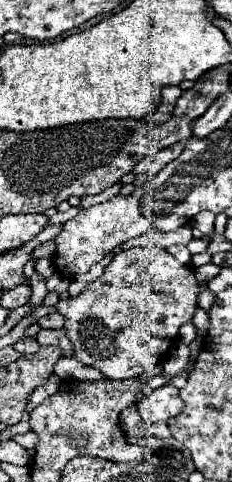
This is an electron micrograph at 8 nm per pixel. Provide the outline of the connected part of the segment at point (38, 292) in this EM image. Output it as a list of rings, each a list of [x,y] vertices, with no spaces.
[[[34,272],[31,277],[30,286],[32,289],[32,304],[29,315],[31,315],[35,310],[37,310],[37,308],[39,308],[43,304],[43,301],[48,293],[46,282],[36,272]]]

